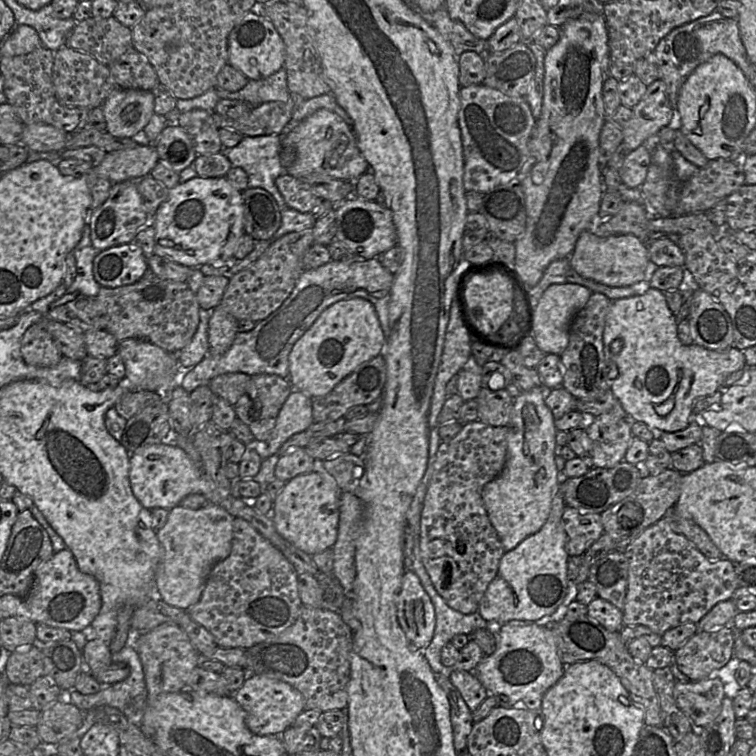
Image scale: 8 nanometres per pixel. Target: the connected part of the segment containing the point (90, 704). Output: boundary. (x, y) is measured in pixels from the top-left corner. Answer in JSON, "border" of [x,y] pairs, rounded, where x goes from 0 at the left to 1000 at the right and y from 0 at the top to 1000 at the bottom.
{"border":[[[173,851],[147,866],[148,877],[164,876],[172,882],[171,894],[159,902],[135,906],[135,911],[127,918],[111,919],[95,911],[93,913],[93,931],[99,933],[107,940],[143,933],[155,937],[171,952],[184,959],[194,925],[192,892],[185,868]]]}

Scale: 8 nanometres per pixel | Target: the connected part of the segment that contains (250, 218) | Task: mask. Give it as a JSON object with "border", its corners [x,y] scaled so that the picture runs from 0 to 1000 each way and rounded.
{"border":[[[348,249],[320,253],[323,306],[337,319],[357,316],[369,303],[372,279],[362,261]]]}

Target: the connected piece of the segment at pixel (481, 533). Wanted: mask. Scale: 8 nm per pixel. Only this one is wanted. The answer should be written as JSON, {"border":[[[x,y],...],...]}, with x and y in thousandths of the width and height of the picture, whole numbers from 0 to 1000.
{"border":[[[630,556],[612,560],[611,567],[601,579],[594,585],[585,585],[574,611],[574,624],[557,680],[557,738],[579,786],[594,803],[611,812],[631,810],[646,774],[657,759],[661,739],[669,730],[646,685],[636,656],[640,642],[656,632],[665,622],[669,601],[671,565],[651,563]]]}

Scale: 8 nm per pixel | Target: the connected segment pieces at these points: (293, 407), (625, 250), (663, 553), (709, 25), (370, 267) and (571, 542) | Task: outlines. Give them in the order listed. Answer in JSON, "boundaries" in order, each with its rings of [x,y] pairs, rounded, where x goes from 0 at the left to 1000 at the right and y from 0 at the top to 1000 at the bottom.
{"boundaries":[[[[385,511],[385,520],[368,546],[356,581],[343,590],[348,598],[348,606],[366,601],[381,579],[403,570],[415,558],[413,528],[401,519],[388,516]]],[[[782,304],[766,311],[753,340],[754,353],[765,362],[808,380],[831,380],[852,370],[860,345],[856,324],[837,310],[792,313]]],[[[885,685],[857,696],[827,726],[831,742],[829,782],[823,807],[825,828],[849,827],[877,840],[906,823],[923,824],[950,796],[964,794],[978,776],[972,746],[963,739],[935,739],[902,705],[886,697]]],[[[950,15],[898,34],[877,49],[853,78],[870,91],[870,103],[881,114],[881,124],[890,146],[889,161],[882,168],[901,171],[901,156],[896,144],[898,119],[907,103],[929,83],[946,71],[956,71],[968,81],[983,78],[988,70],[979,49],[975,24],[962,24]]],[[[468,339],[459,345],[437,345],[423,353],[402,357],[389,382],[373,403],[353,421],[339,427],[328,439],[315,439],[304,460],[294,470],[274,468],[243,499],[239,511],[253,520],[263,511],[294,495],[319,492],[331,497],[365,495],[377,500],[382,495],[382,467],[390,452],[414,430],[435,405],[456,396],[480,394],[489,398],[499,413],[509,448],[516,443],[515,399],[521,364],[500,344],[483,344]]],[[[749,669],[743,689],[750,708],[749,728],[754,738],[770,735],[799,705],[791,679],[771,679]]]]}

